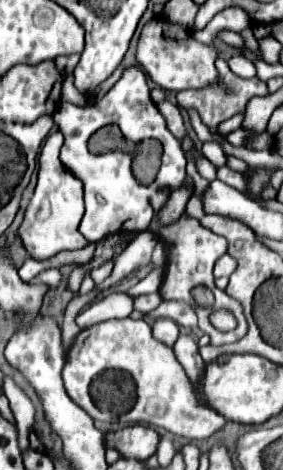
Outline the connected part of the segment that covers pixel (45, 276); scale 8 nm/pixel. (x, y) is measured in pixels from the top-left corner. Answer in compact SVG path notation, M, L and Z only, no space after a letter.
M48 268L48 270L40 272L36 278L38 278L38 282L44 282L54 288L60 282L60 272L58 272L58 268Z

